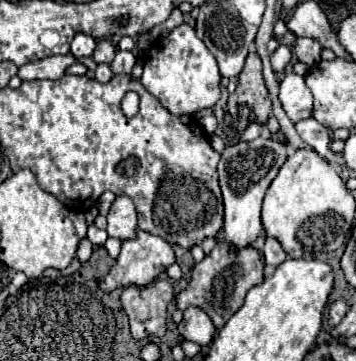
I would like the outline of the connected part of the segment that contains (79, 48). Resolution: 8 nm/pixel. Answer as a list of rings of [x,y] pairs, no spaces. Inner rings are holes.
[[[77,32],[73,42],[71,42],[71,54],[75,58],[79,58],[79,56],[91,56],[95,46],[97,46],[97,42],[95,42],[93,36],[89,36],[85,32]]]

